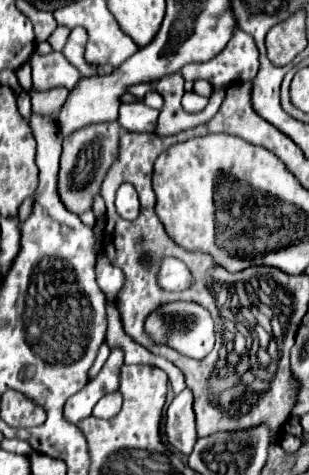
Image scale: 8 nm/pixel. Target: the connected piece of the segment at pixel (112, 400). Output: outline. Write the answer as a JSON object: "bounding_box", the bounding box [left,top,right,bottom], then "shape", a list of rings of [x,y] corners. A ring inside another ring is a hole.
{"bounding_box":[92,392,122,418],"shape":[[[120,392],[104,394],[104,396],[98,400],[98,404],[94,406],[92,416],[94,416],[94,418],[114,418],[114,416],[120,412],[120,406],[122,406],[122,394],[120,394]]]}

